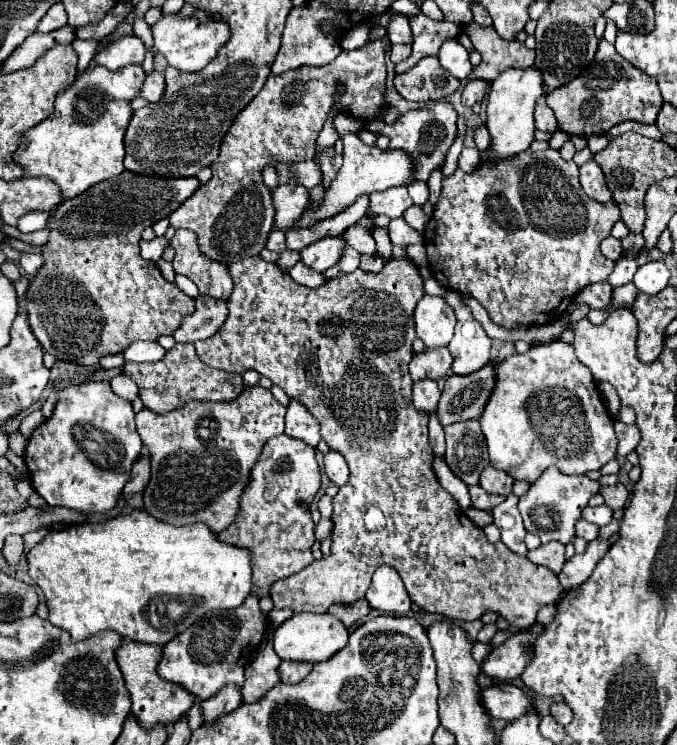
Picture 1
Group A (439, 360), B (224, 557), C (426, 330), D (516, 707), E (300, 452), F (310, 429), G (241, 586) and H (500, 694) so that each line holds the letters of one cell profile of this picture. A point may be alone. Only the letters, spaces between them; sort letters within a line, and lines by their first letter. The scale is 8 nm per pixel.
A
B G
C
D H
E
F

